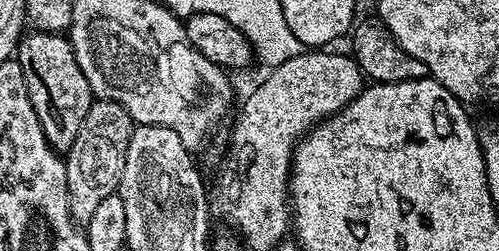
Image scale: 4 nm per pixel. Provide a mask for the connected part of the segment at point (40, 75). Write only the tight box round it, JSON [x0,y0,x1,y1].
[17,32,93,154]

